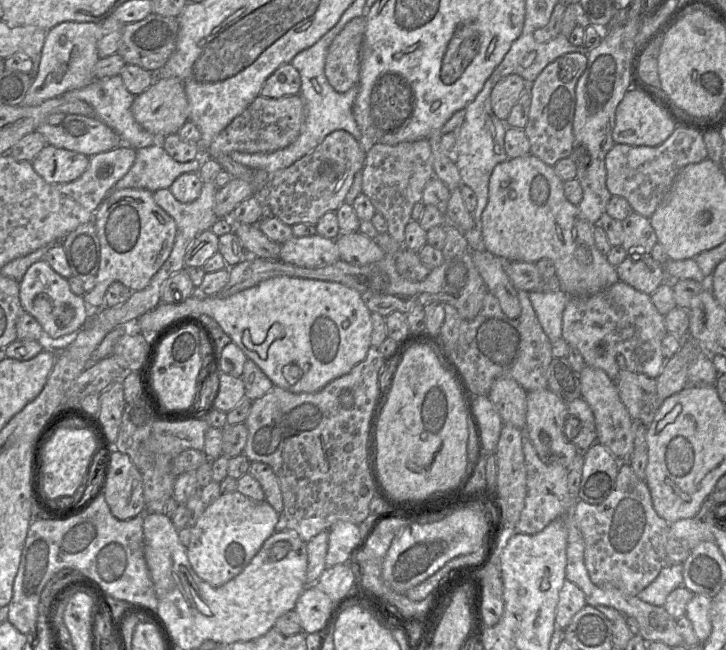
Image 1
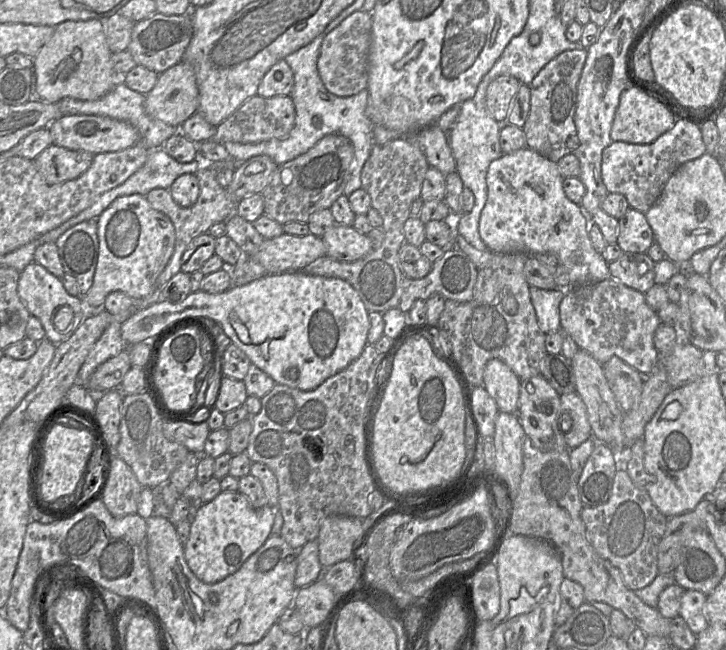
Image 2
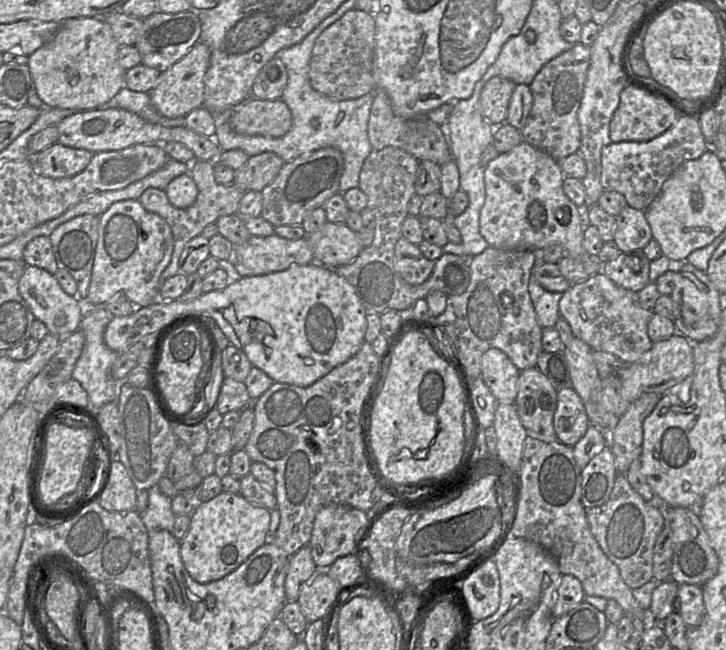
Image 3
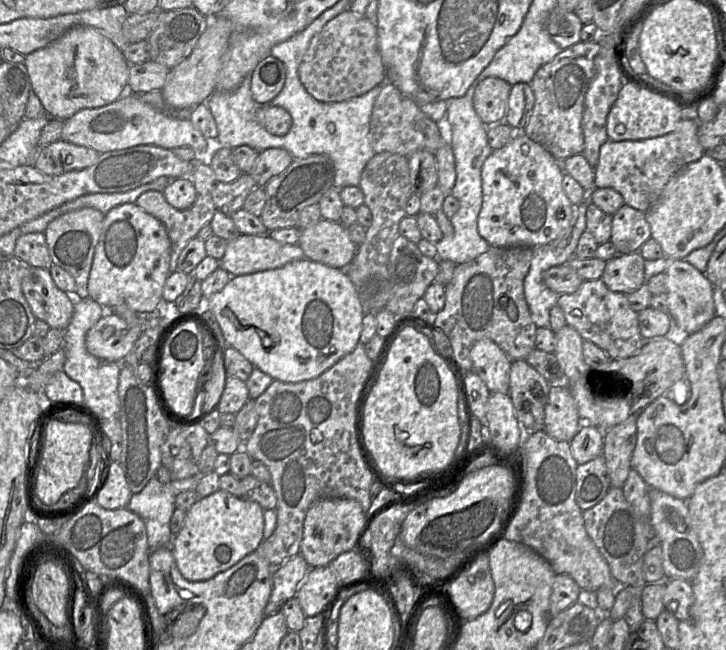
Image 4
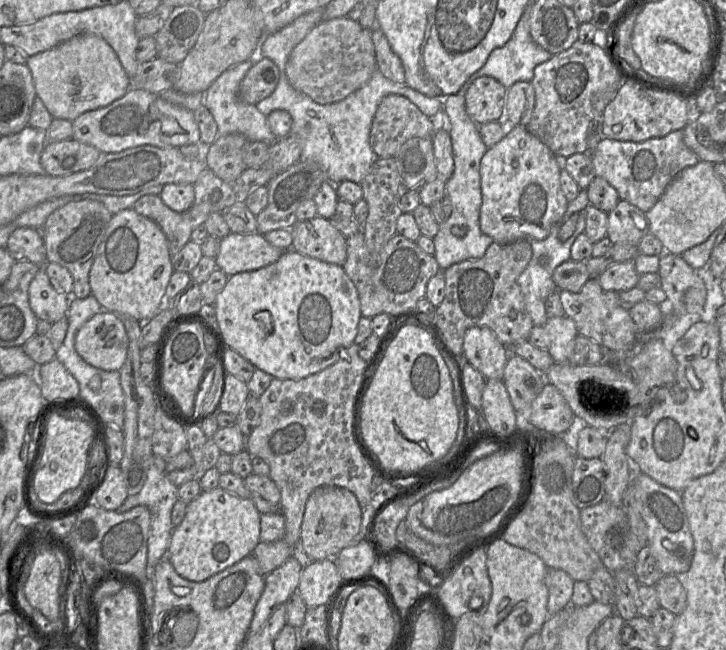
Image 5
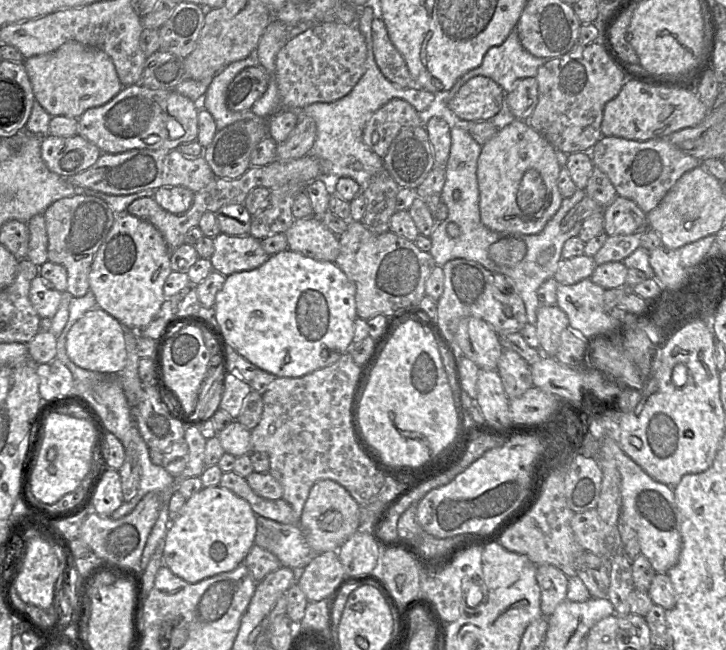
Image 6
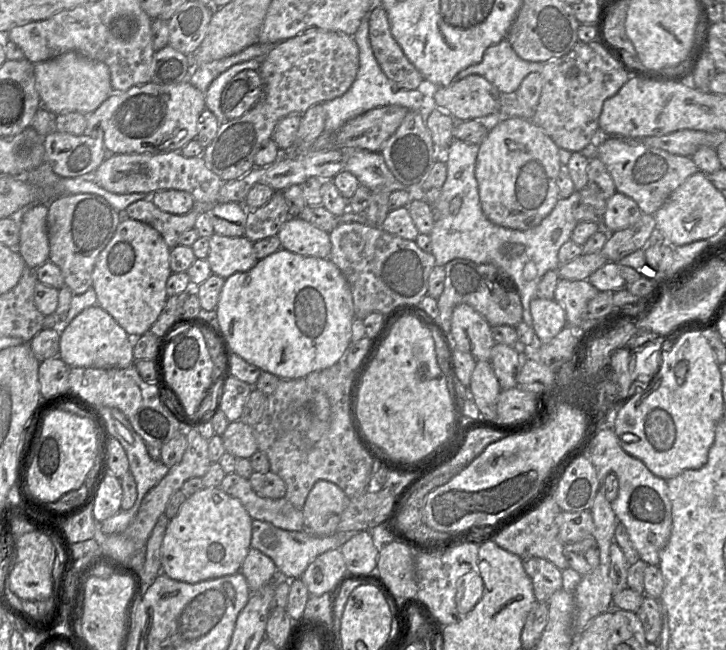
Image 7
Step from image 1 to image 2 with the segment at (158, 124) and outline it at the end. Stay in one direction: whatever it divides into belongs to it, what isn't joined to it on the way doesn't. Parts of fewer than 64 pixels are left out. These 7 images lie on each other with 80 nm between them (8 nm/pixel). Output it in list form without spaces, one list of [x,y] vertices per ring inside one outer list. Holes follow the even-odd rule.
[[[184,61],[158,75],[158,80],[146,95],[144,103],[150,117],[178,128],[198,112],[198,107],[196,73]]]

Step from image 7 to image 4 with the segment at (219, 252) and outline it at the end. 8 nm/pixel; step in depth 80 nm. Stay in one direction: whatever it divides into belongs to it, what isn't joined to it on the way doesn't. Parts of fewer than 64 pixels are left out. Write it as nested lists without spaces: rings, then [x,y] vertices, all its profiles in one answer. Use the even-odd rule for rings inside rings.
[[[241,234],[227,243],[220,267],[235,277],[280,268],[303,258],[303,250],[298,244],[281,243],[268,234]]]

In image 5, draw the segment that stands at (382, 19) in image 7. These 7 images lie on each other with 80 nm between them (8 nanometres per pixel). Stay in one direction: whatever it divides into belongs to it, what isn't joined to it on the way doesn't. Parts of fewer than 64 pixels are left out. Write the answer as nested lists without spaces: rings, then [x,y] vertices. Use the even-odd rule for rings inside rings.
[[[377,26],[371,29],[375,47],[377,69],[390,81],[405,84],[405,69],[397,54],[392,50],[383,31]]]

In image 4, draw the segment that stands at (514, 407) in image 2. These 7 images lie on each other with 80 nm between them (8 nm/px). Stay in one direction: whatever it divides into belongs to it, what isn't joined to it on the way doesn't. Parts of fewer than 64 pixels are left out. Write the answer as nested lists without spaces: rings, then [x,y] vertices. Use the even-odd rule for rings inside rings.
[[[488,338],[476,341],[470,350],[472,371],[486,384],[490,393],[509,394],[509,373],[512,360]]]

